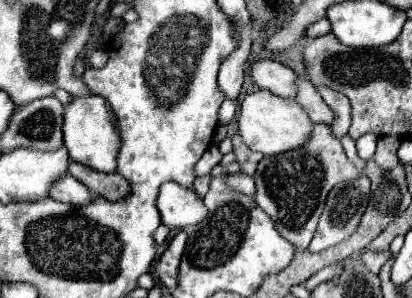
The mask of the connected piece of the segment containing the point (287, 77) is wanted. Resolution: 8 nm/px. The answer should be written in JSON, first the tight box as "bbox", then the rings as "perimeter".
{"bbox":[249,60,297,98],"perimeter":[[[255,60],[249,70],[253,86],[265,88],[281,98],[295,96],[295,78],[297,74],[275,60]]]}

